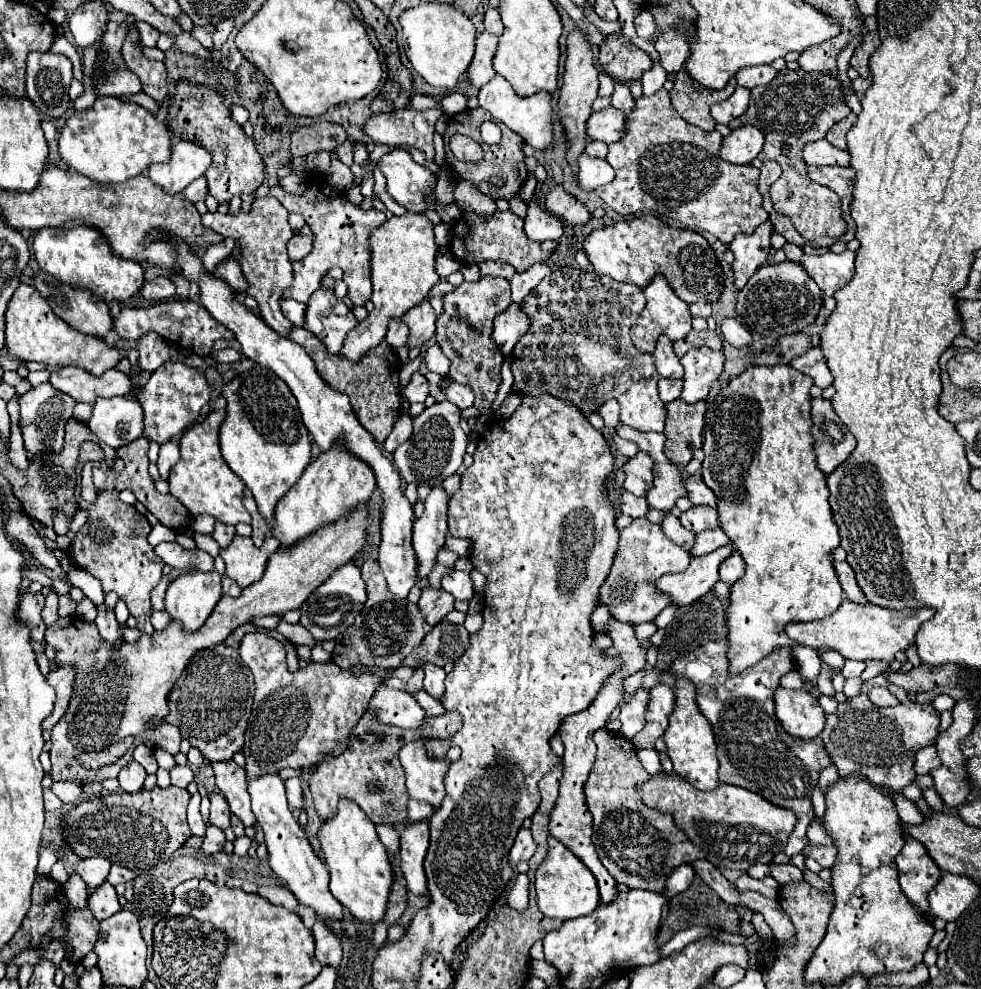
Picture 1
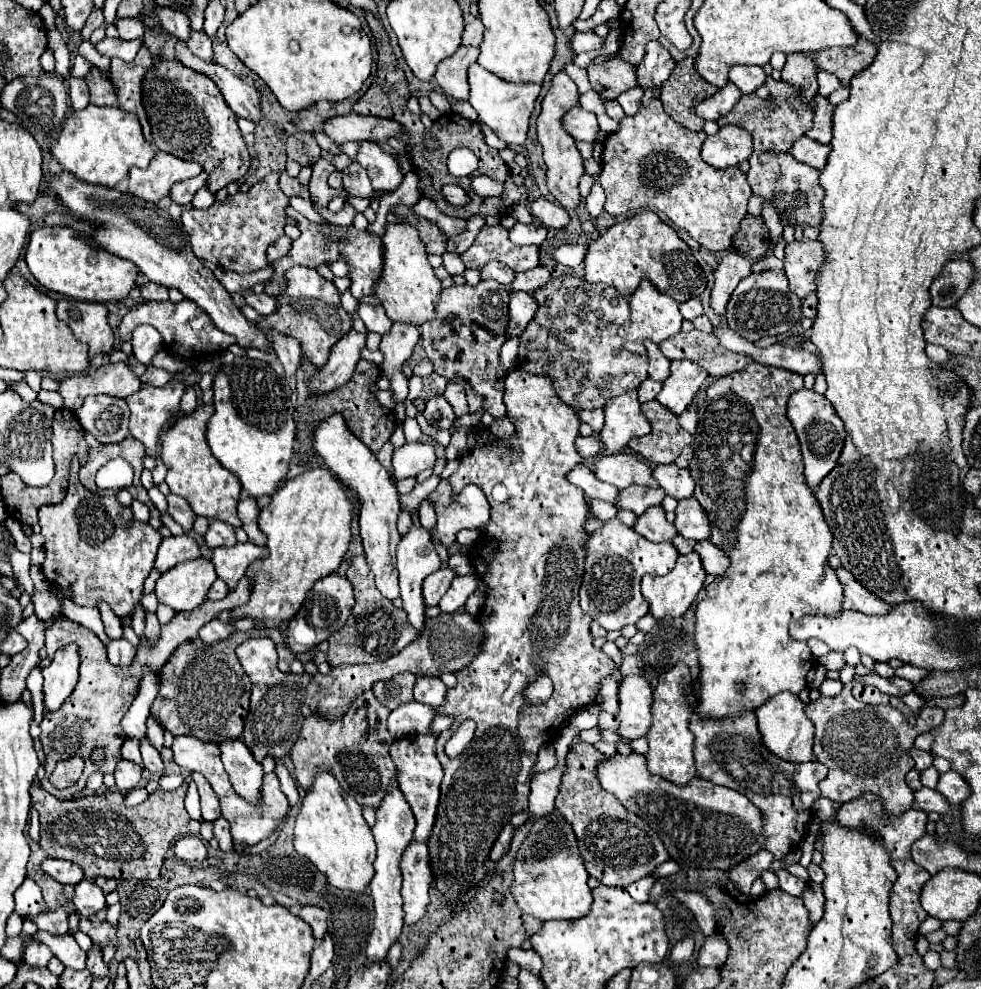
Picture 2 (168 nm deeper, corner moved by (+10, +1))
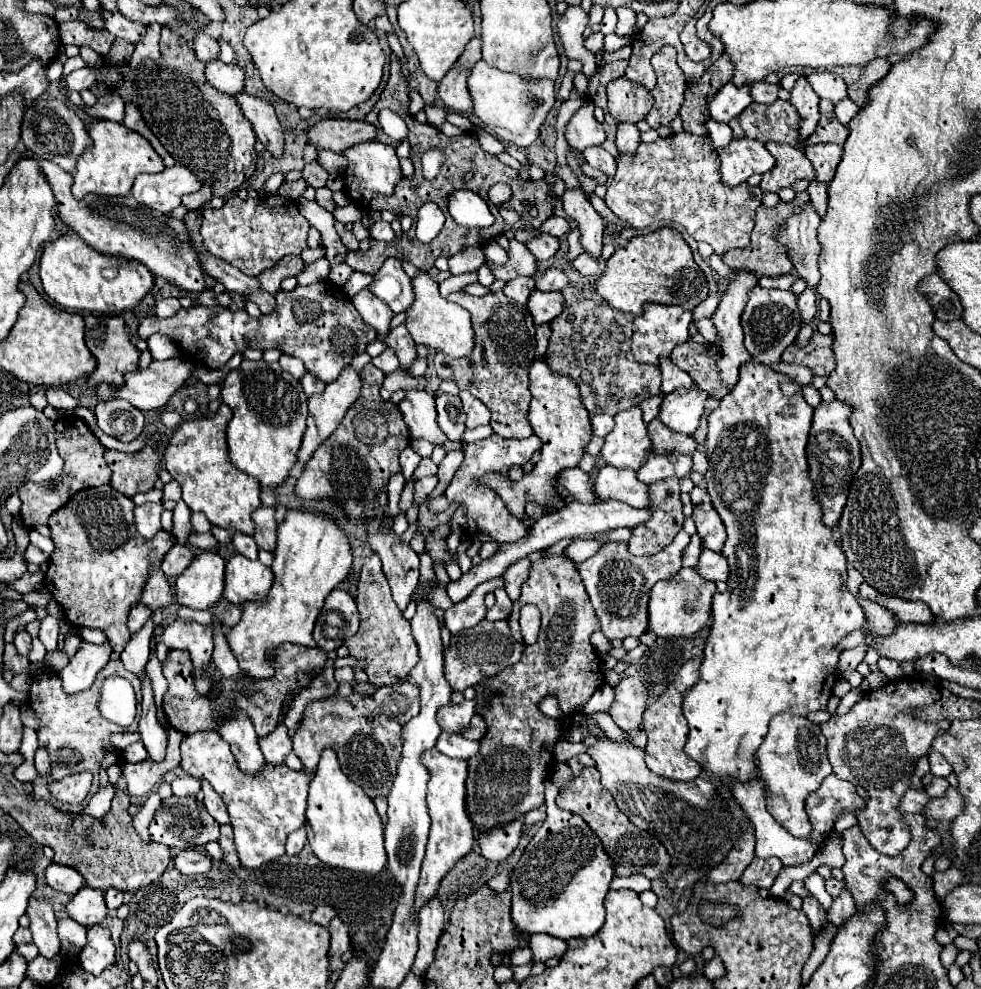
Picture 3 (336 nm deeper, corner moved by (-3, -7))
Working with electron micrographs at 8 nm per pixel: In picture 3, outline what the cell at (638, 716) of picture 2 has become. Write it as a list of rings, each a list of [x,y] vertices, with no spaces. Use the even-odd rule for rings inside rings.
[[[623,676],[619,684],[613,686],[613,690],[615,690],[615,700],[609,708],[609,714],[623,732],[635,736],[643,722],[643,712],[649,692],[639,678],[629,678],[629,676]]]

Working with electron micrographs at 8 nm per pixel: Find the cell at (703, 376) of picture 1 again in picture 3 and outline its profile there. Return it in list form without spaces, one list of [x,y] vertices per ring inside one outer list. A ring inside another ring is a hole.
[[[693,386],[691,390],[677,388],[671,394],[663,394],[659,420],[675,432],[691,436],[699,428],[699,418],[705,410],[707,392]]]

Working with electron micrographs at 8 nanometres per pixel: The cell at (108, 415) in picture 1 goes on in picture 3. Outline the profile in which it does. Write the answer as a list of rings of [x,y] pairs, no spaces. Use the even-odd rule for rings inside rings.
[[[115,398],[109,402],[101,400],[95,406],[95,416],[97,416],[99,428],[105,434],[117,438],[119,442],[135,440],[145,426],[145,418],[141,410],[137,410],[127,400],[121,400],[121,398]]]

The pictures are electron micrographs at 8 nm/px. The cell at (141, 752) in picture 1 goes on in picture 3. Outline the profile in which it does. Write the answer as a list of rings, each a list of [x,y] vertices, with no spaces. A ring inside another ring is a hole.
[[[133,742],[133,744],[129,744],[125,750],[123,750],[123,756],[129,760],[129,762],[143,762],[145,758],[149,758],[149,754],[147,754],[147,750],[143,748],[143,744],[141,742]]]

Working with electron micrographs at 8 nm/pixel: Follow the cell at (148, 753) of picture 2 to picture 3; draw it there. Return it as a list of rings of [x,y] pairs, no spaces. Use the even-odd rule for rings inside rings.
[[[145,676],[141,684],[143,684],[143,712],[139,720],[141,742],[149,752],[149,758],[161,762],[165,758],[165,748],[167,748],[167,730],[155,718],[155,702],[153,702],[153,690],[149,678]]]

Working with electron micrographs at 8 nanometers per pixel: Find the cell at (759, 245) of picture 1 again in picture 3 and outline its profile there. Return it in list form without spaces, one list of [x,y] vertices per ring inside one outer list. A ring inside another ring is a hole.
[[[737,272],[735,278],[731,280],[725,296],[721,298],[721,304],[719,308],[715,310],[715,314],[711,316],[713,320],[713,326],[717,328],[717,334],[719,334],[719,342],[715,344],[715,350],[717,350],[717,370],[719,370],[719,378],[721,382],[727,386],[727,388],[733,388],[737,378],[739,378],[739,366],[747,360],[751,360],[751,354],[747,354],[745,346],[743,346],[743,330],[741,330],[741,324],[739,324],[739,318],[741,318],[741,312],[743,312],[743,306],[747,302],[747,292],[757,284],[757,276],[751,276],[749,272]]]

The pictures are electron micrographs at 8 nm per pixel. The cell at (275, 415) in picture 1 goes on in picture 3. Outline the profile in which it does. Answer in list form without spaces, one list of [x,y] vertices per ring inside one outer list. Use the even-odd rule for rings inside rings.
[[[243,360],[239,368],[225,376],[221,398],[233,412],[227,426],[231,462],[239,470],[255,476],[261,486],[279,486],[297,460],[297,450],[305,432],[307,396],[303,394],[301,382],[277,362]]]

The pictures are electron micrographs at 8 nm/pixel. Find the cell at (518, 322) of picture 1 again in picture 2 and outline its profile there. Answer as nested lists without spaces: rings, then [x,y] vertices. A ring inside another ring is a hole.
[[[510,292],[510,314],[506,326],[506,338],[516,338],[522,334],[526,324],[536,314],[536,300],[528,292]]]

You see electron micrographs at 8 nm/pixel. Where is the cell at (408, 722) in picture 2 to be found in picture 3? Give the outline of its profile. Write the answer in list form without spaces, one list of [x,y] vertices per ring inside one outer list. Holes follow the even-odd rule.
[[[443,732],[437,740],[437,750],[451,756],[451,758],[471,760],[473,756],[479,754],[479,742],[467,740],[465,736],[455,736],[455,734]]]

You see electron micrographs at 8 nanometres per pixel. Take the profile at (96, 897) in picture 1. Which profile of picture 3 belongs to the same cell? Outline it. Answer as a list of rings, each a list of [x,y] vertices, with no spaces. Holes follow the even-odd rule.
[[[83,886],[65,906],[67,914],[77,920],[83,926],[93,926],[101,924],[103,918],[107,916],[107,906],[103,900],[103,892]]]

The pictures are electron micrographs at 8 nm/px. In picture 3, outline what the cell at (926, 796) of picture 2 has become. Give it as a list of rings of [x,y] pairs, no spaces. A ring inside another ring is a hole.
[[[907,790],[901,800],[901,810],[903,812],[919,812],[925,808],[925,802],[929,802],[929,796],[923,790]]]

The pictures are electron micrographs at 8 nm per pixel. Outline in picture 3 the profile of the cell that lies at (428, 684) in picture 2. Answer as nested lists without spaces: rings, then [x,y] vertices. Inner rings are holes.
[[[463,700],[459,706],[443,706],[437,714],[441,730],[451,734],[463,734],[463,730],[469,728],[471,716],[475,714],[475,704],[475,700]]]

